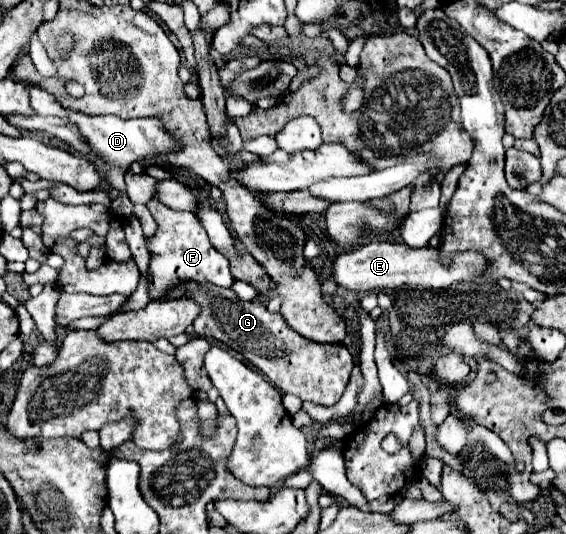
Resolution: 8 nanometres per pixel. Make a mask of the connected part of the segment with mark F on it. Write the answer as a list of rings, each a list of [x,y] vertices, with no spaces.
[[[149,200],[147,208],[157,222],[155,234],[151,238],[147,238],[147,250],[151,254],[149,272],[147,272],[149,300],[163,298],[171,288],[175,288],[187,280],[195,280],[199,284],[211,282],[221,288],[231,288],[233,276],[229,272],[229,262],[223,260],[223,256],[219,256],[219,252],[215,252],[215,248],[211,246],[211,242],[207,238],[205,228],[199,224],[197,216],[193,216],[191,212],[175,212],[157,200]]]

